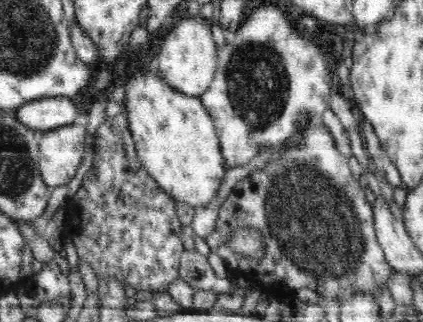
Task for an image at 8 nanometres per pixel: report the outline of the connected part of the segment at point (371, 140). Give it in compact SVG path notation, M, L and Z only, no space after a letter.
M363 118L360 122L360 129L365 136L367 151L376 166L376 175L380 178L385 178L394 188L402 185L402 179L399 171L390 160L386 151L381 148L379 137L377 137L372 124Z

